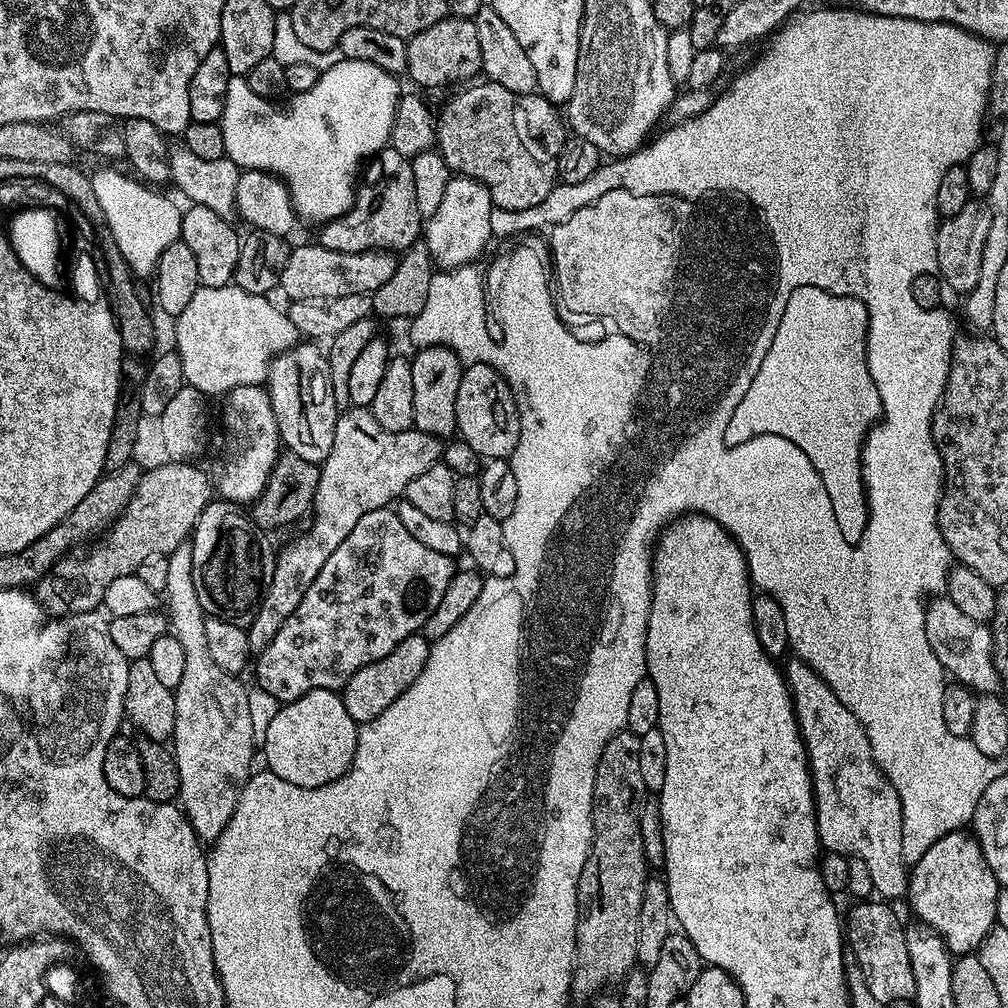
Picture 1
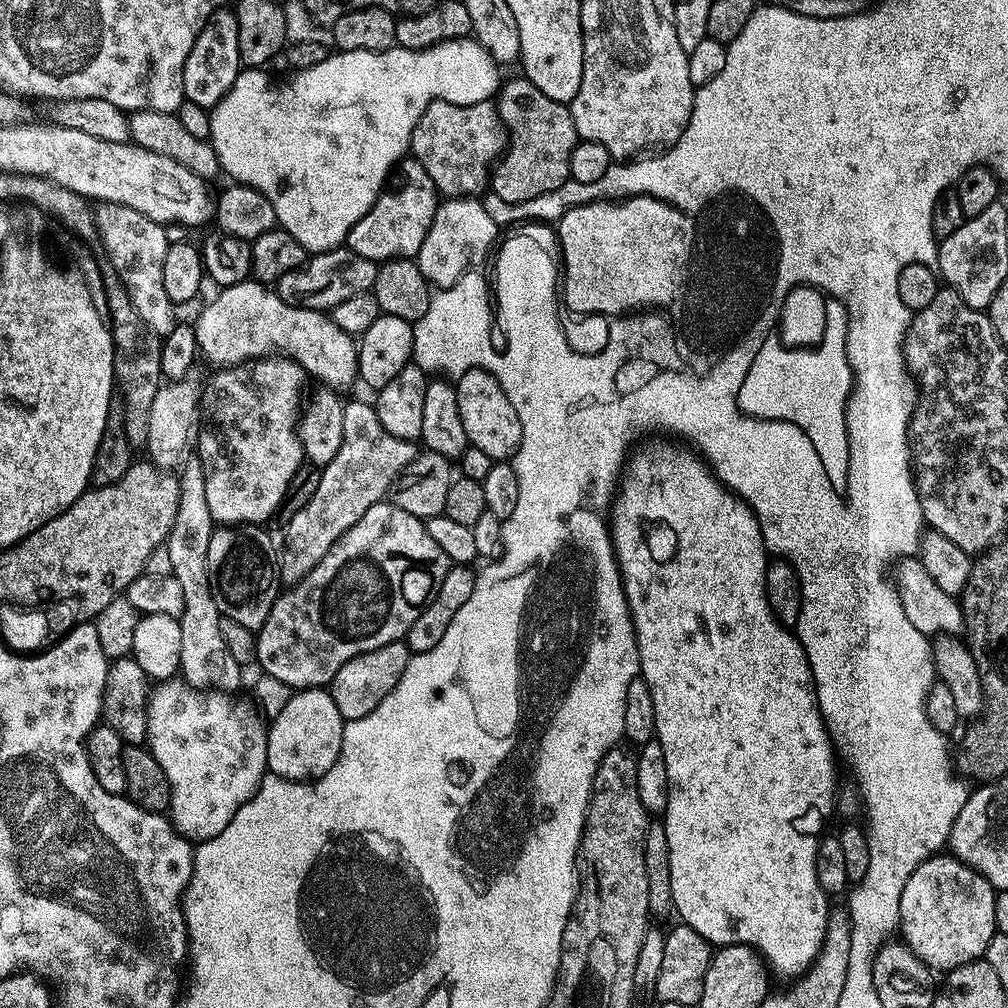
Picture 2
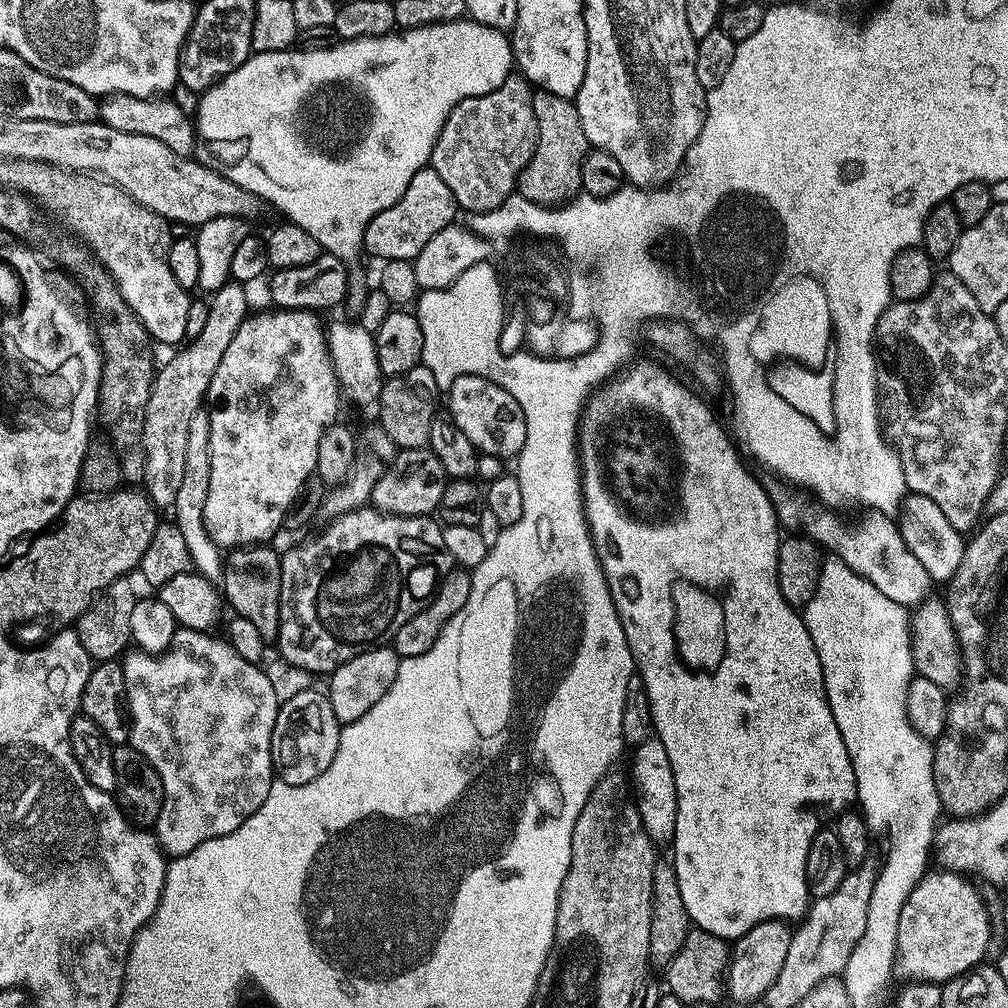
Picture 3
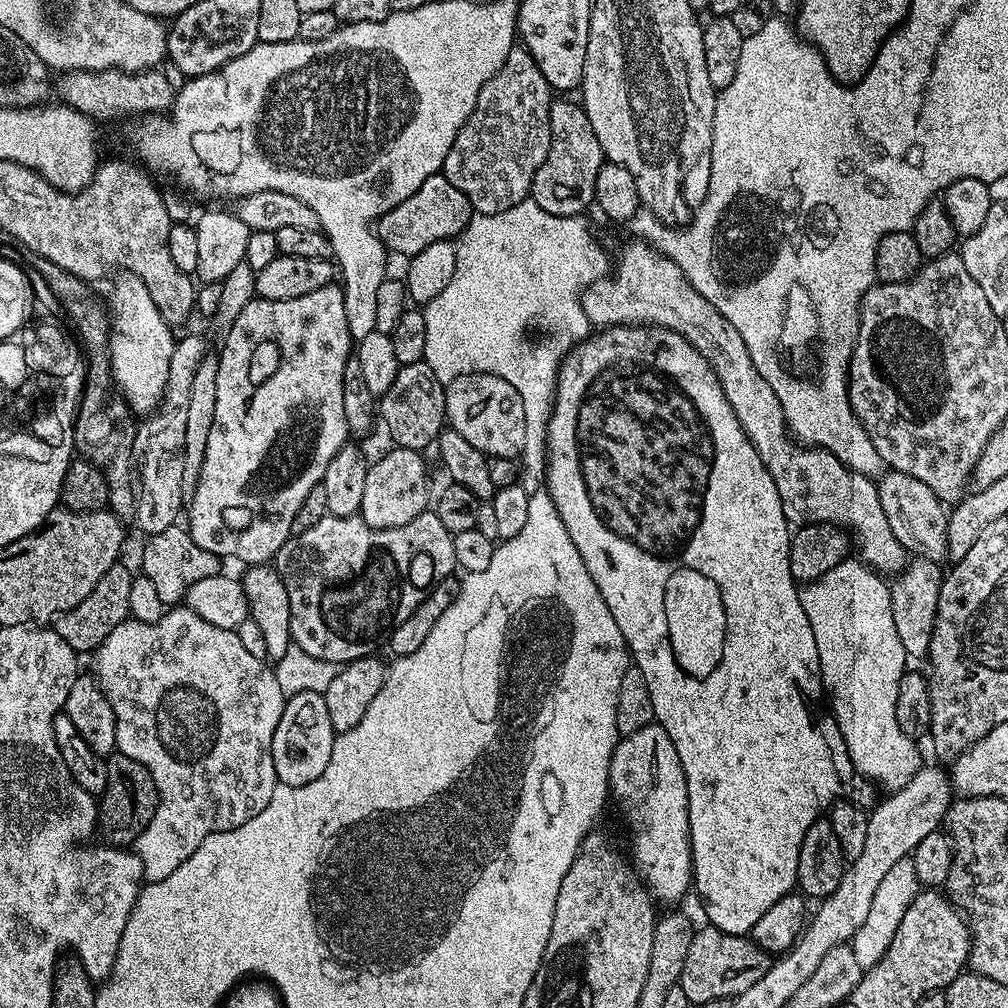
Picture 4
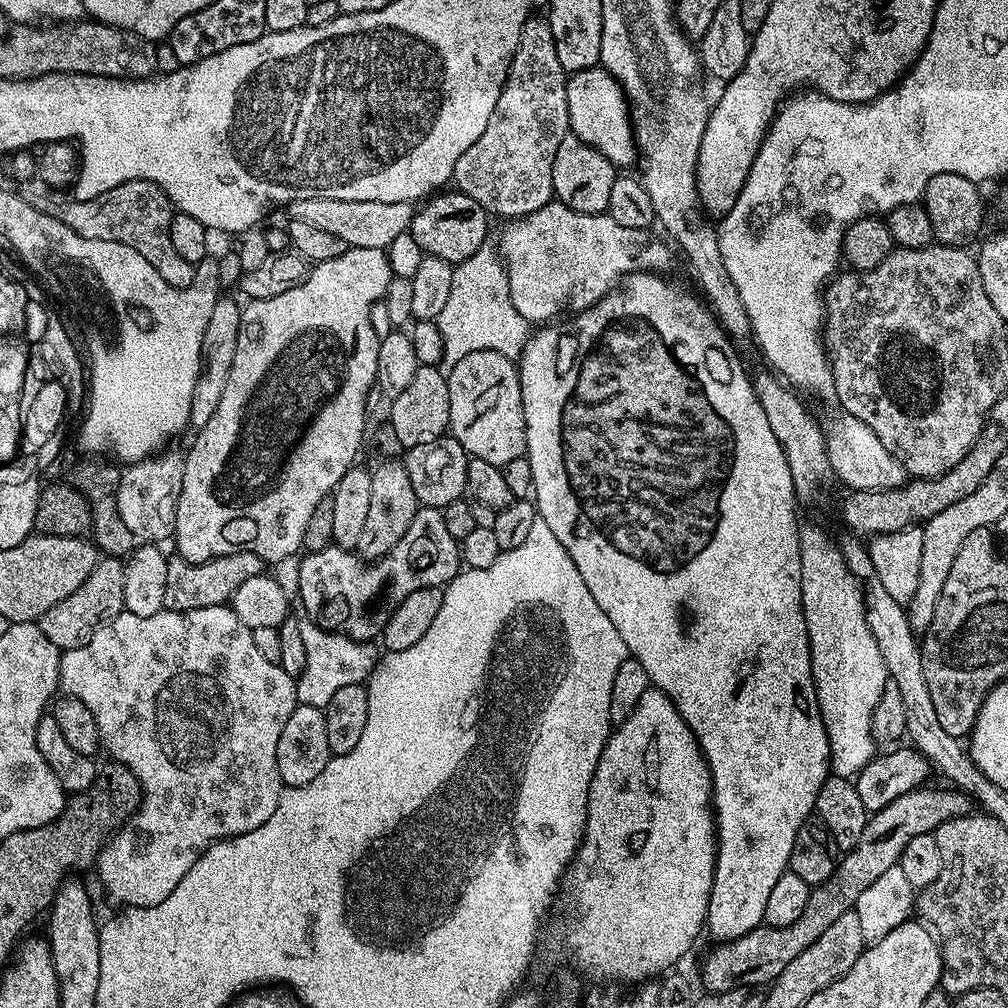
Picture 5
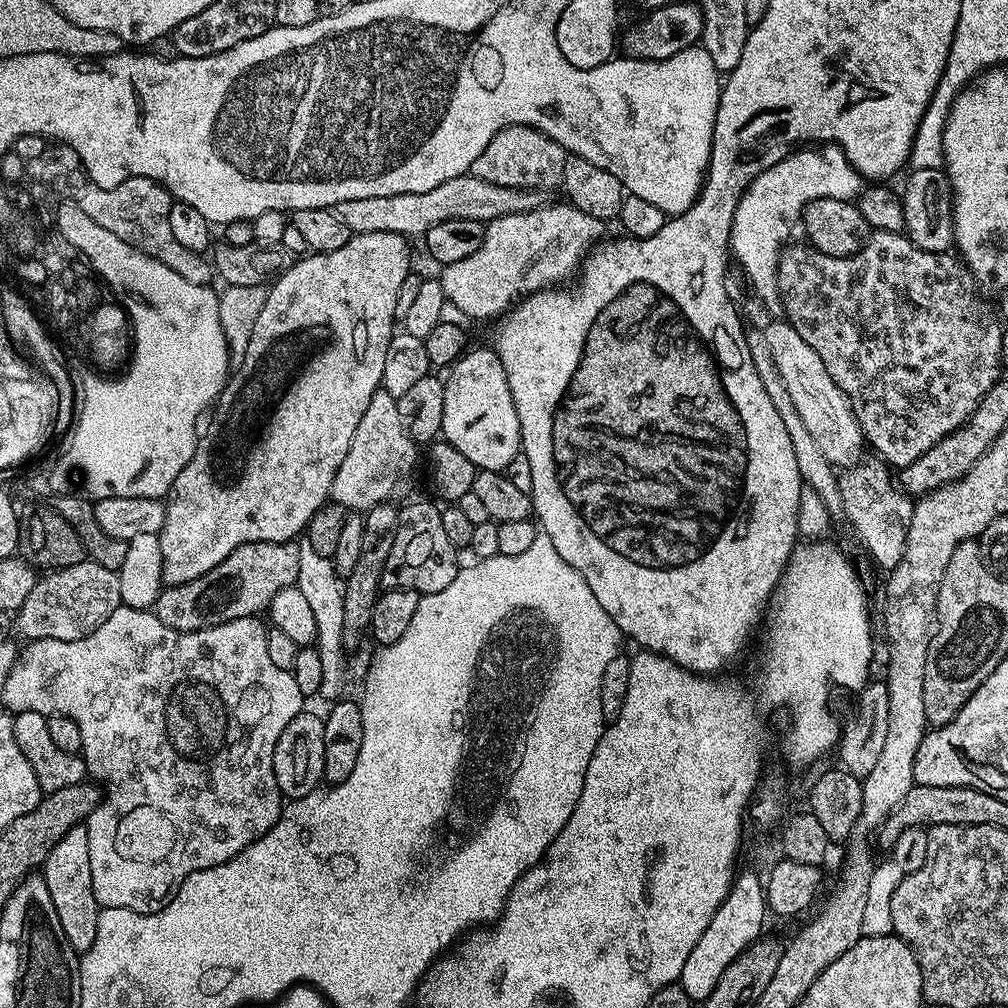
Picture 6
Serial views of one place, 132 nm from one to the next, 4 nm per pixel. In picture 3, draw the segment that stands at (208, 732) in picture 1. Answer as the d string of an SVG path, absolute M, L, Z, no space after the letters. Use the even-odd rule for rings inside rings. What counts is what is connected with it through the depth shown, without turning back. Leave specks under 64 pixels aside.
M201 410L196 412L194 419L190 421L190 435L186 442L186 471L182 473L182 483L174 505L174 522L186 542L186 550L192 559L191 567L205 580L212 582L215 581L215 576L217 579L222 572L222 549L213 542L206 530L206 494L210 494L210 418L207 411Z

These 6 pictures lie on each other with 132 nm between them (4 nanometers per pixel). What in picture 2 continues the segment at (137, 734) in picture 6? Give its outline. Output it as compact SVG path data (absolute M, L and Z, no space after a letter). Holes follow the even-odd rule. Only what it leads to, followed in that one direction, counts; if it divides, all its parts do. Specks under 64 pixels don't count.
M173 678L157 683L151 689L149 697L148 712L148 738L146 747L149 752L154 754L154 758L158 762L158 766L162 766L162 770L168 779L168 785L172 791L170 801L170 819L177 832L181 836L187 838L190 842L199 842L201 840L209 840L218 834L222 834L222 830L226 830L226 826L230 826L230 822L238 814L238 810L245 802L259 790L261 782L264 780L268 772L268 729L265 721L258 715L257 709L251 703L248 704L230 704L223 695L212 694L210 698L206 698L204 694L199 694L195 689L188 687L183 679Z

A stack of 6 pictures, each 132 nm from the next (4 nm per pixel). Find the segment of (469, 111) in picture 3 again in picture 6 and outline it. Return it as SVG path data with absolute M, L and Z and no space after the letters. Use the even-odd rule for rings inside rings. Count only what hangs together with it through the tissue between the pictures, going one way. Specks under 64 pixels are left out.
M512 124L502 129L494 138L490 138L490 146L474 158L471 175L482 178L486 182L494 182L494 186L507 188L535 188L537 190L559 189L564 183L564 171L569 153L554 138L545 132L539 132L528 124Z

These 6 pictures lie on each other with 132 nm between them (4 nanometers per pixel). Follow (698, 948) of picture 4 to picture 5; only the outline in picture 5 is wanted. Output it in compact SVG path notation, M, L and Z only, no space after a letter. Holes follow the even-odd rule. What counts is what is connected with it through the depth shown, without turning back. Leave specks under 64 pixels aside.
M921 786L912 792L902 794L902 798L894 798L890 806L882 806L882 810L871 813L866 822L866 830L862 830L862 838L854 850L841 855L834 874L826 878L826 882L815 885L810 899L806 902L806 910L798 917L794 926L785 928L769 928L761 926L742 934L742 938L720 942L716 949L704 960L700 968L700 980L704 983L703 991L711 994L725 992L735 988L752 990L755 984L771 985L772 981L802 954L815 940L828 929L842 914L855 909L862 890L873 882L885 870L897 867L902 850L910 842L910 838L918 838L918 834L935 833L942 822L950 822L954 818L971 816L974 812L974 800L958 788L928 788Z

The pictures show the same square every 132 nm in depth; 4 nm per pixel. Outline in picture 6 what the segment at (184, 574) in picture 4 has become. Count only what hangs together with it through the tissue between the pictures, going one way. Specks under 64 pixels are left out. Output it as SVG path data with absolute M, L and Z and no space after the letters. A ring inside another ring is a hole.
M250 542L246 546L238 546L238 550L230 554L230 558L222 558L222 562L218 562L214 570L202 574L202 578L165 587L154 605L156 617L166 626L179 632L197 632L210 626L225 624L234 618L246 618L263 613L274 594L278 594L278 590L286 590L299 581L296 579L300 576L300 552L296 546L292 542Z

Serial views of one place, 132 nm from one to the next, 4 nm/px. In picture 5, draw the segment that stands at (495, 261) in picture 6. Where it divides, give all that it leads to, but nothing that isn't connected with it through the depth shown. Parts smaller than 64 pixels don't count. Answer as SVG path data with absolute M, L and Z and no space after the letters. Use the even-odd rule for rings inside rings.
M559 202L505 224L498 255L508 273L508 297L529 322L555 321L563 308L568 314L585 312L630 273L664 274L672 264L673 249L649 229L622 226L607 214L591 216Z

